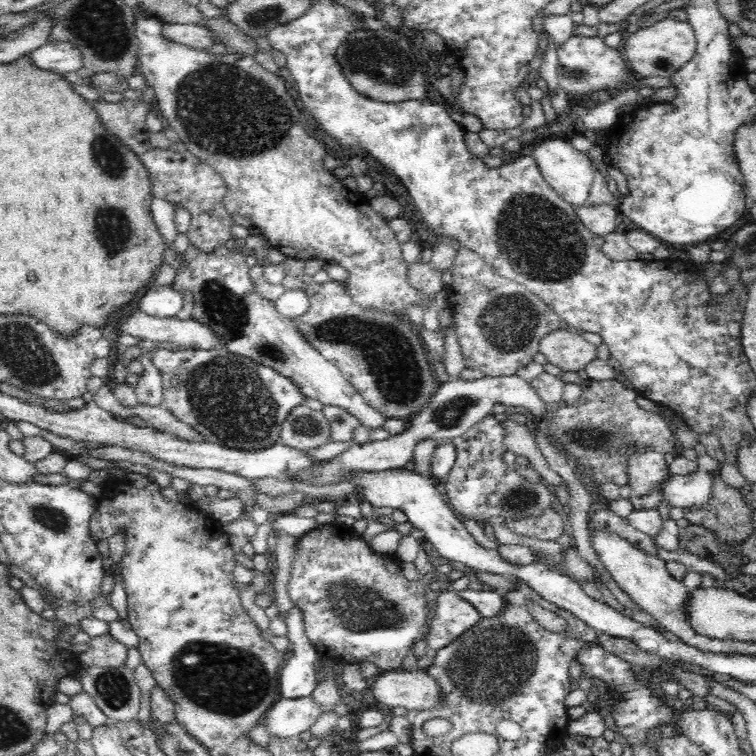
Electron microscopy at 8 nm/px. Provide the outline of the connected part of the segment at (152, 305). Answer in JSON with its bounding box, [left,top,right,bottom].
[135,286,182,318]

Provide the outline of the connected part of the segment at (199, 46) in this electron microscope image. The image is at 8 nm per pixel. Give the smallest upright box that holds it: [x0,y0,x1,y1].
[164,24,215,51]

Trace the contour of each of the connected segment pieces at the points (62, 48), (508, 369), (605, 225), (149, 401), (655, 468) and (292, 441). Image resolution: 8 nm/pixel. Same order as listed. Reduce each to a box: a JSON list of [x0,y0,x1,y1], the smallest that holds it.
[[29,42,83,74],[447,247,561,377],[576,204,618,236],[135,350,164,406],[629,449,670,510],[282,402,333,450]]

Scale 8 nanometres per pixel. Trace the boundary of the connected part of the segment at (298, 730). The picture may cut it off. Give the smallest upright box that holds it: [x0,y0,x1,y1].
[261,696,324,739]

